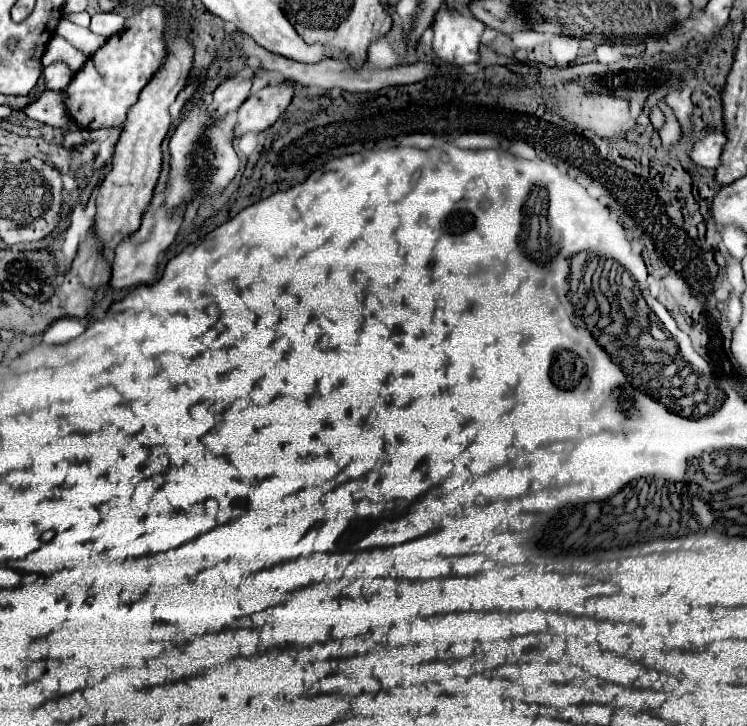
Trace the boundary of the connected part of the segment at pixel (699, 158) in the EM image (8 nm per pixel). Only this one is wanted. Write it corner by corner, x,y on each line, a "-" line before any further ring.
710,130
710,132
706,132
706,136
702,136
700,140
694,142
690,158
698,166
714,170
720,166
720,154
722,154
724,144
726,144
726,138
720,136
716,130

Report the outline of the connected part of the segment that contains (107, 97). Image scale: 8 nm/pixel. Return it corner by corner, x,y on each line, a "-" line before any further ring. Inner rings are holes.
146,6
140,12
126,18
120,32
110,36
102,48
86,60
86,64
74,74
70,84
62,90
66,94
66,110
70,118
86,130
114,128
126,120
126,112
136,104
142,88
162,68
166,60
164,28
168,12
162,6

